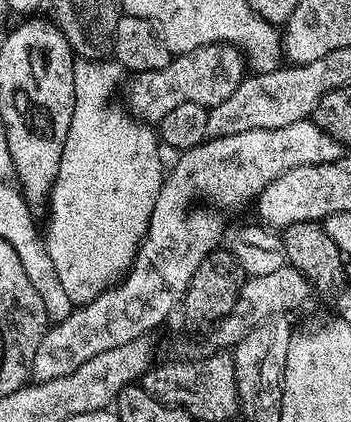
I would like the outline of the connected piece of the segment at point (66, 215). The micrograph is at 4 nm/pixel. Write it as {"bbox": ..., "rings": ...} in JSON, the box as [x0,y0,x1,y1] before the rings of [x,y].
{"bbox":[44,58,164,306],"rings":[[[78,58],[74,64],[74,87],[76,88],[76,100],[74,101],[74,111],[72,112],[72,128],[68,128],[68,140],[64,144],[64,152],[60,156],[60,172],[54,181],[54,188],[50,191],[48,207],[50,206],[50,227],[44,230],[44,239],[47,248],[47,254],[51,256],[52,263],[55,264],[55,270],[60,278],[61,287],[68,294],[68,299],[83,306],[96,296],[103,294],[105,290],[110,289],[125,275],[134,263],[134,257],[138,254],[138,246],[142,242],[142,237],[146,234],[146,229],[152,216],[152,208],[156,204],[156,196],[160,196],[160,188],[164,181],[164,166],[162,170],[162,154],[158,151],[160,147],[160,138],[157,133],[154,134],[147,123],[137,119],[130,113],[125,105],[114,102],[114,97],[118,94],[118,85],[127,77],[128,71],[124,69],[119,62],[113,60],[103,60],[93,62],[87,58]]]}

